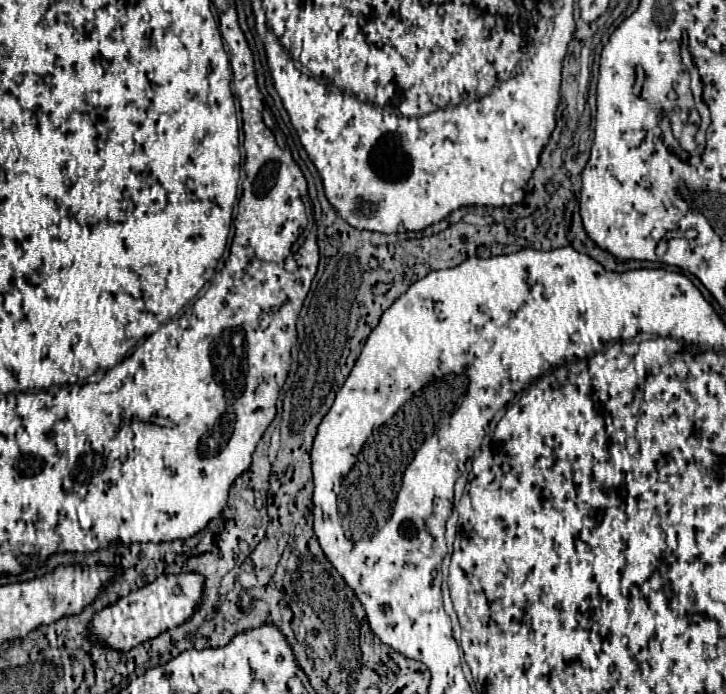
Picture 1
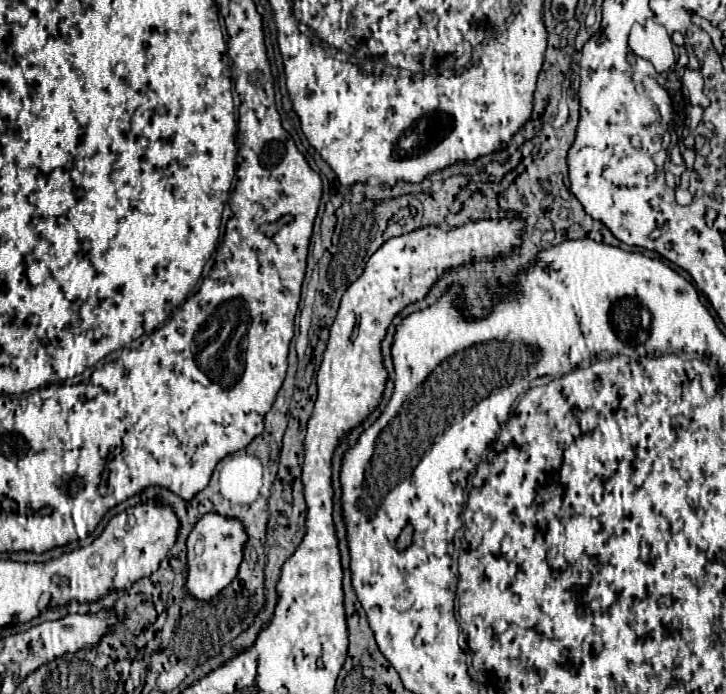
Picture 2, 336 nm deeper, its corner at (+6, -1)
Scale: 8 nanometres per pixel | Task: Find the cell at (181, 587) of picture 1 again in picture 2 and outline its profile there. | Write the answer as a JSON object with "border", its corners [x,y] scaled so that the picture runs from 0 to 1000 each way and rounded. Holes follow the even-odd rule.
{"border":[[[298,739],[281,742],[259,771],[259,811],[256,811],[256,854],[275,866],[289,866],[298,860],[322,831],[325,820],[333,808],[333,785],[336,785],[336,762],[331,751],[320,751],[303,745]]]}

